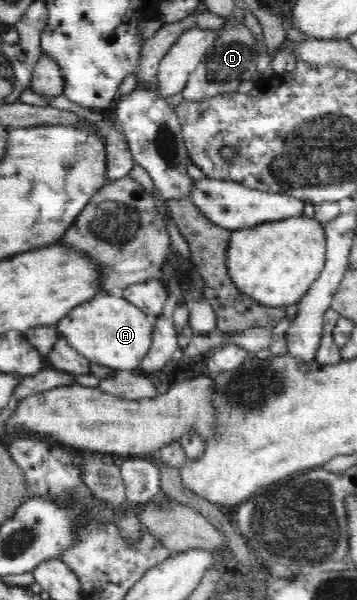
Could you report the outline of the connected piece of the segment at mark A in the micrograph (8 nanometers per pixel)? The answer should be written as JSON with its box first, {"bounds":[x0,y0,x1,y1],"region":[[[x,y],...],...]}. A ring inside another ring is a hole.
{"bounds":[56,292,156,371],"region":[[[118,292],[98,294],[74,307],[56,325],[66,344],[92,363],[110,369],[132,371],[138,368],[153,344],[156,319],[134,306]]]}

